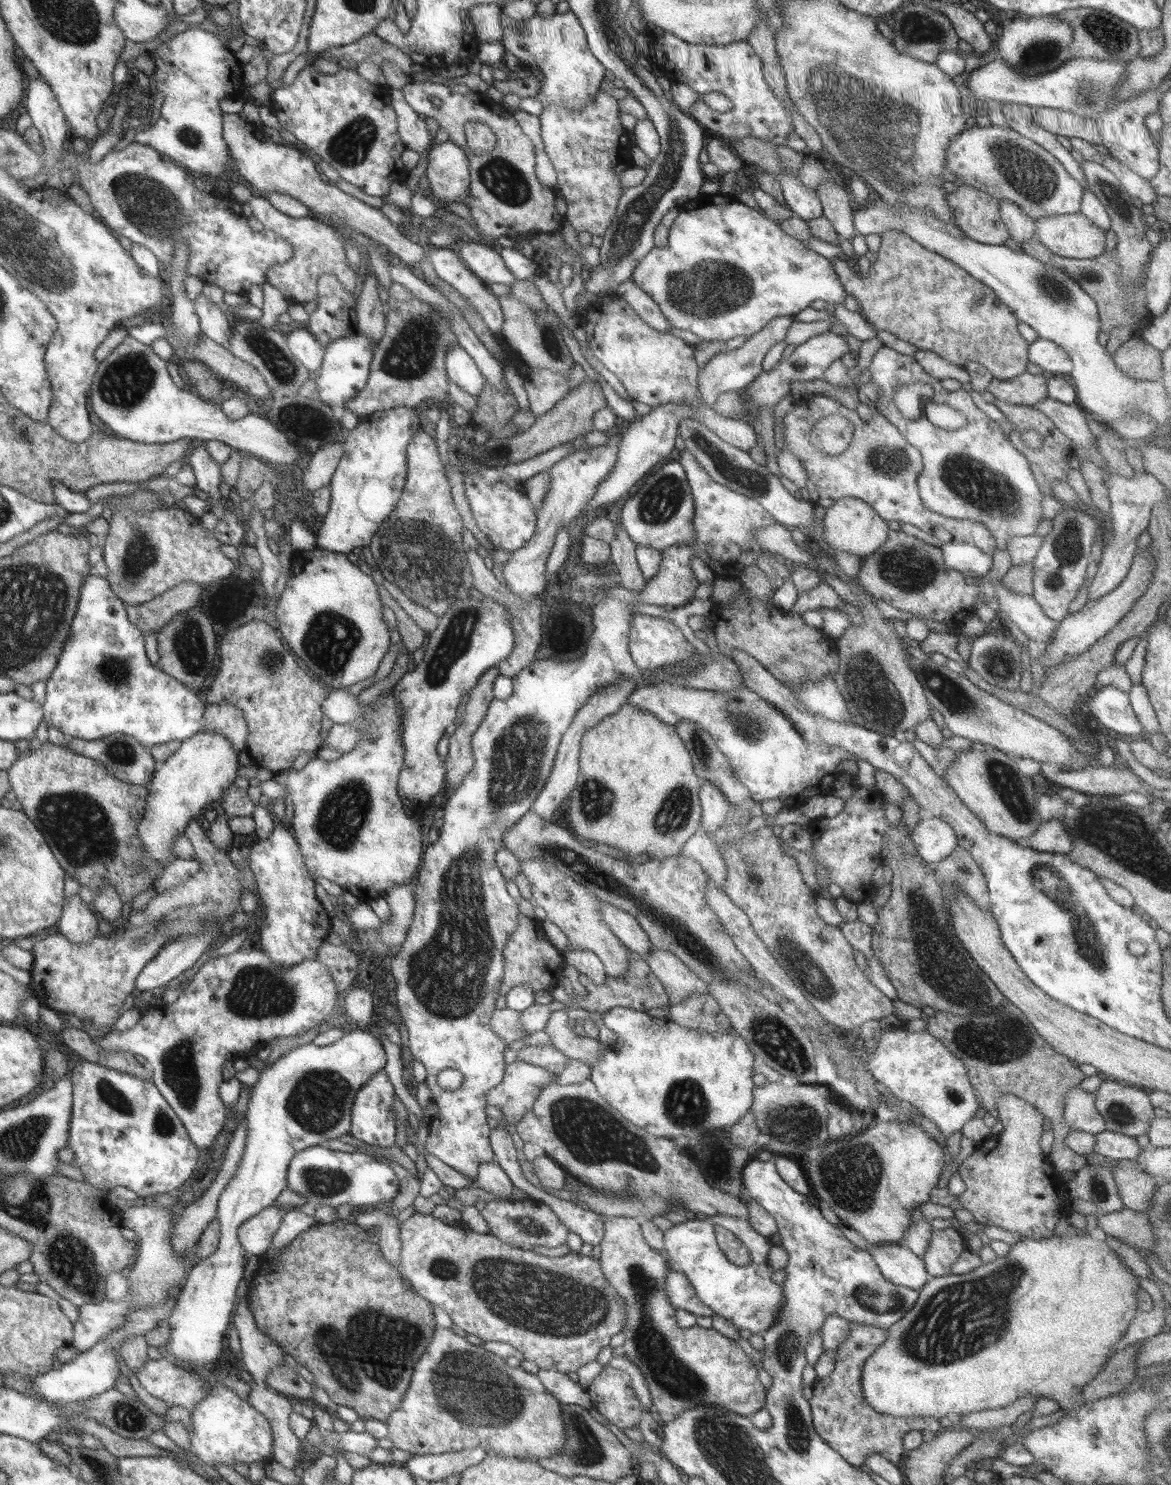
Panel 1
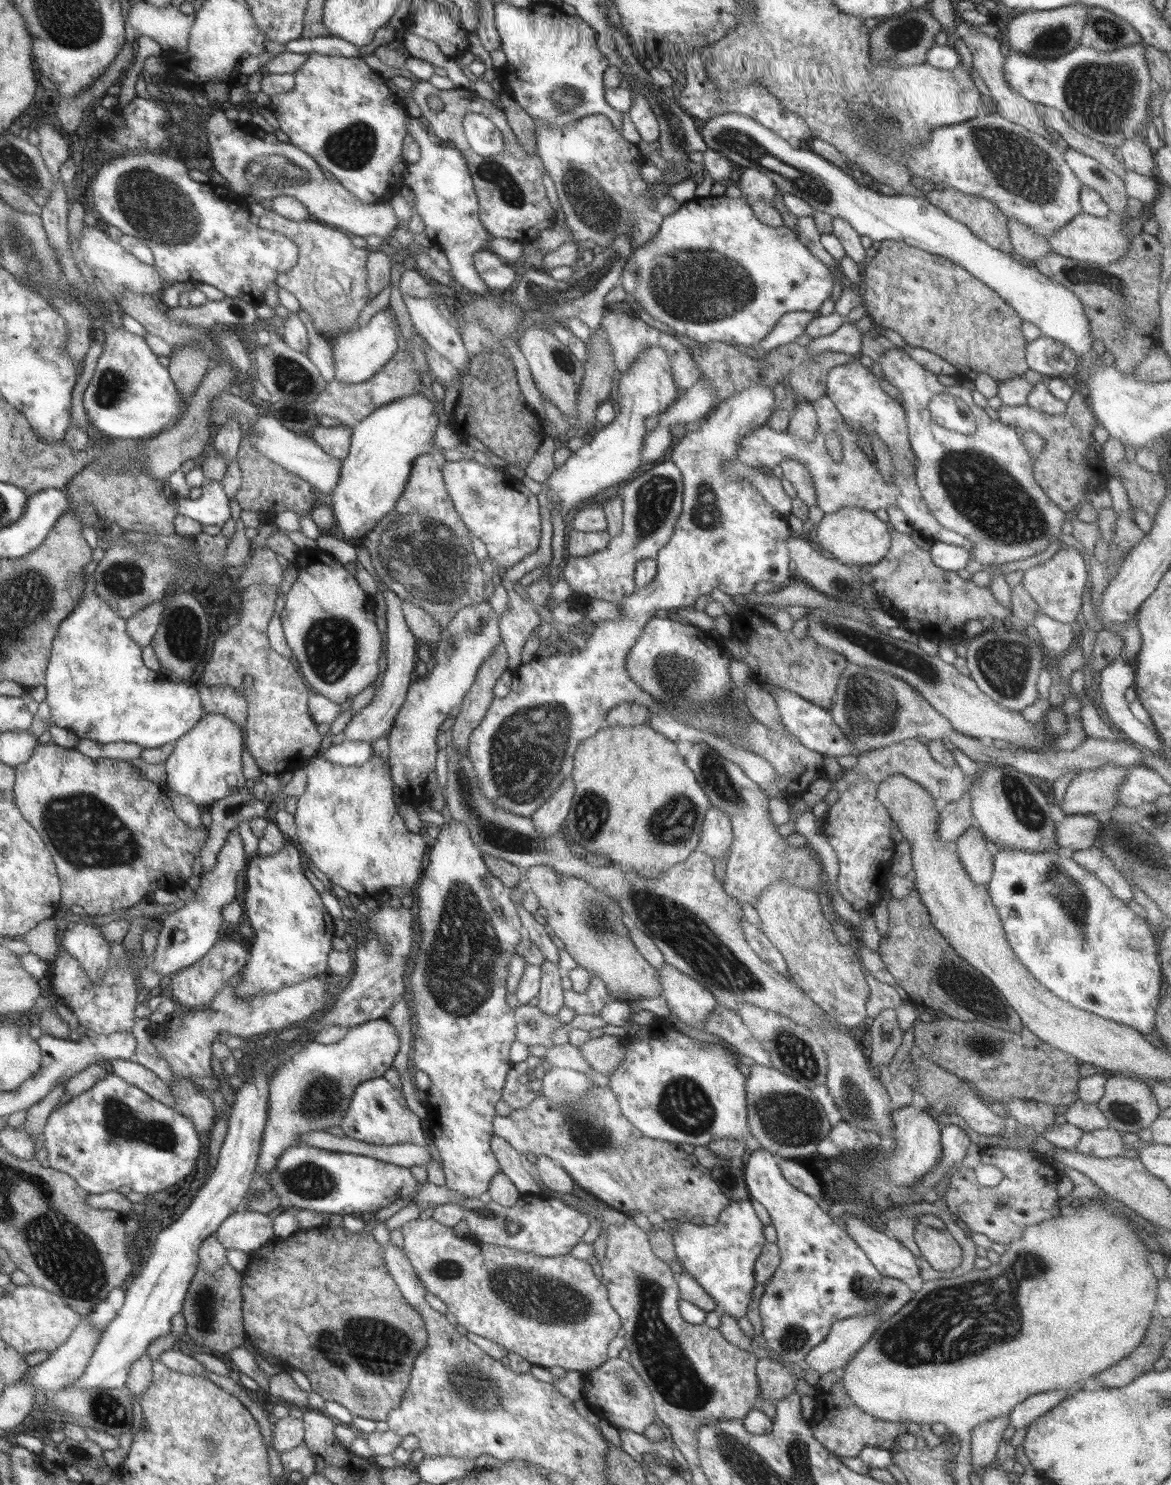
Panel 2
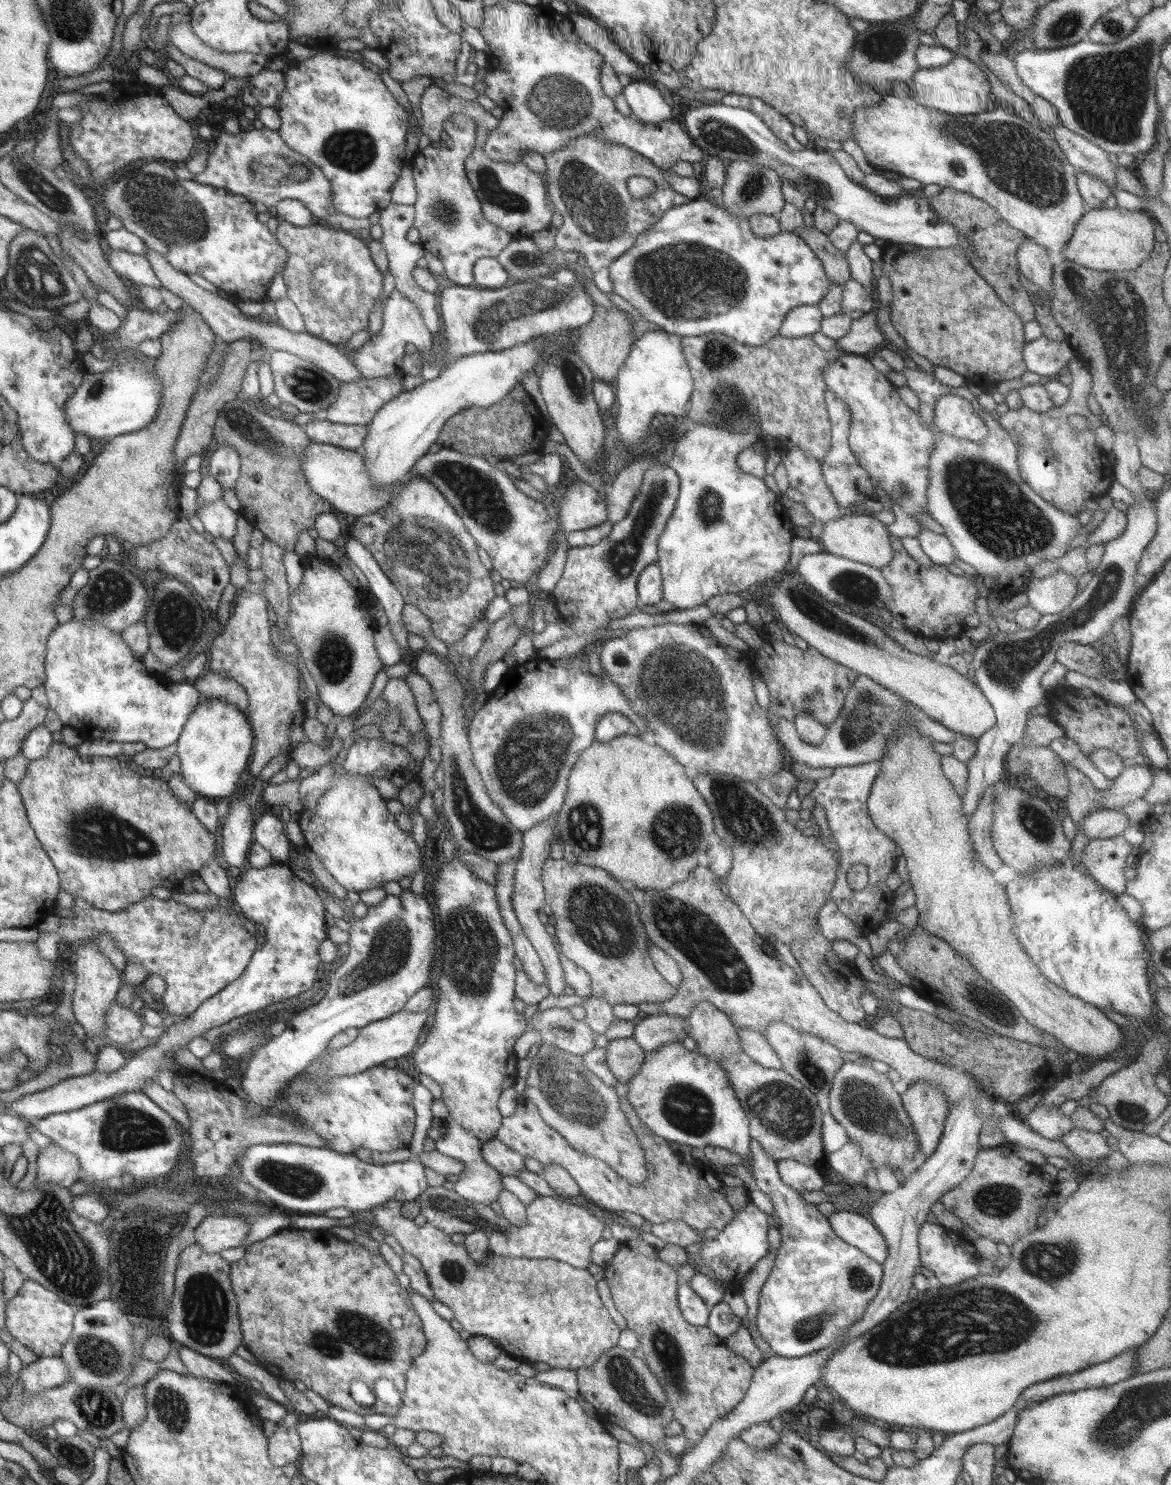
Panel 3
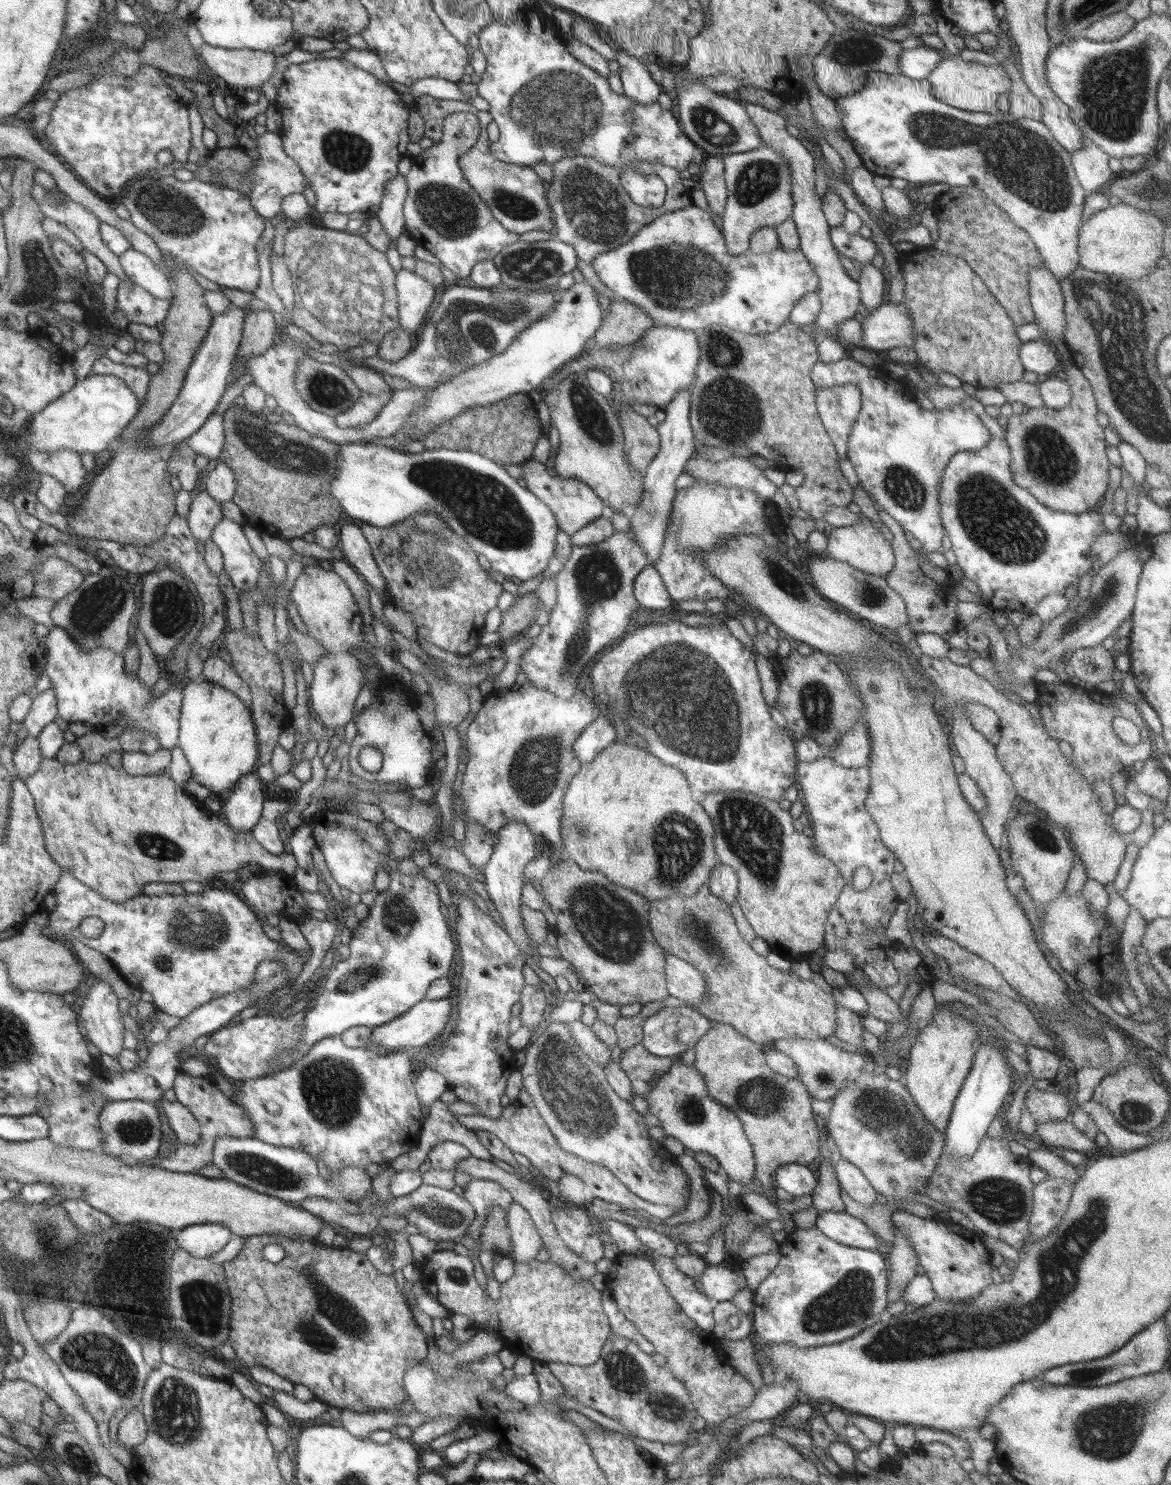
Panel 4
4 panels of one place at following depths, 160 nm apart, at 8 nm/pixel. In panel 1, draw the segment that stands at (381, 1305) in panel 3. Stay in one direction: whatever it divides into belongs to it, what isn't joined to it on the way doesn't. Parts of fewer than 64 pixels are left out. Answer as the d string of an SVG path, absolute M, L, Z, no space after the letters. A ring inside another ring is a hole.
M355 1222L316 1223L288 1244L277 1261L268 1259L267 1254L259 1256L258 1269L249 1281L247 1301L258 1330L312 1372L317 1388L328 1393L333 1405L354 1409L360 1420L386 1423L402 1405L414 1365L435 1334L436 1319L434 1304L406 1285L378 1245Z

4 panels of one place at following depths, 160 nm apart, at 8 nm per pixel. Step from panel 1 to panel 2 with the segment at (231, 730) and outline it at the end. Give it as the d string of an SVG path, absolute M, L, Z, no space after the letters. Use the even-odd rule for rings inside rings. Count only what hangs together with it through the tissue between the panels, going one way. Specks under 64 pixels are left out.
M200 684L199 694L205 712L227 715L244 730L249 707L240 690L231 686Z

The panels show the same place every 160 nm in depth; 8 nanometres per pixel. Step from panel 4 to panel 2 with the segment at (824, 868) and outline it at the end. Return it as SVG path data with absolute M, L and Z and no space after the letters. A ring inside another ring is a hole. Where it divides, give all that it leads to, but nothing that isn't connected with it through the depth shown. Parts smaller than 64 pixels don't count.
M706 740L694 742L691 750L685 763L702 784L711 806L725 812L732 821L733 841L722 879L723 889L730 897L752 905L767 886L781 878L792 886L802 886L814 893L824 891L824 868L818 853L811 849L812 846L794 847L786 843L785 836L778 833L778 825L771 817L769 798L759 784L750 780L738 764L728 760Z

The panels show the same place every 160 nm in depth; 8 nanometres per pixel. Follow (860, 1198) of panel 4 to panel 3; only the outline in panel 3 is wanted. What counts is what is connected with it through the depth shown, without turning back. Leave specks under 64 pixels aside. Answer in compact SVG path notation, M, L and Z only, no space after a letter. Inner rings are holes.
M848 1138L848 1142L840 1150L827 1156L828 1166L832 1168L832 1172L838 1172L840 1176L844 1176L847 1183L854 1187L857 1185L864 1186L868 1165L858 1143L854 1144Z

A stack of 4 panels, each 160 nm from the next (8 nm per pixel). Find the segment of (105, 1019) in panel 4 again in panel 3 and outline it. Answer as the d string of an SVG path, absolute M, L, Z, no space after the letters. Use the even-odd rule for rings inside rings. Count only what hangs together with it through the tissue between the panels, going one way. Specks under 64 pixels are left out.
M86 943L86 945L74 947L76 987L72 994L72 1010L74 1018L84 1028L87 1037L100 1047L104 1046L101 1037L105 1035L105 1012L115 1002L116 994L118 994L123 982L120 972L112 965L110 959L100 953L97 943Z

